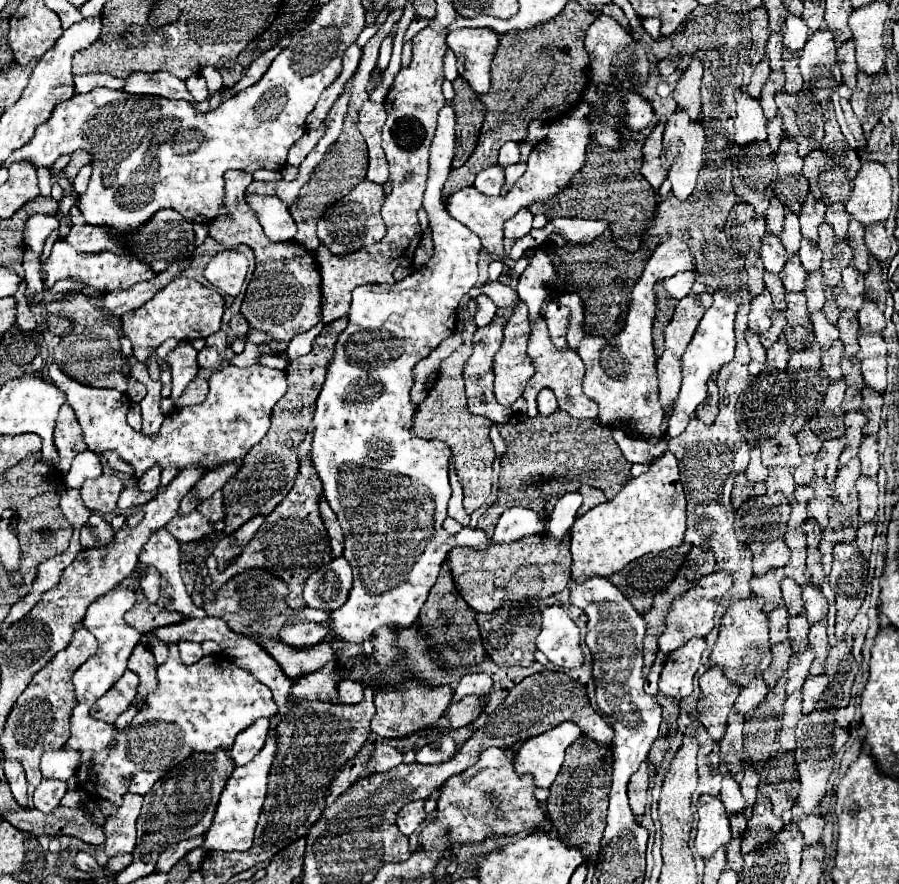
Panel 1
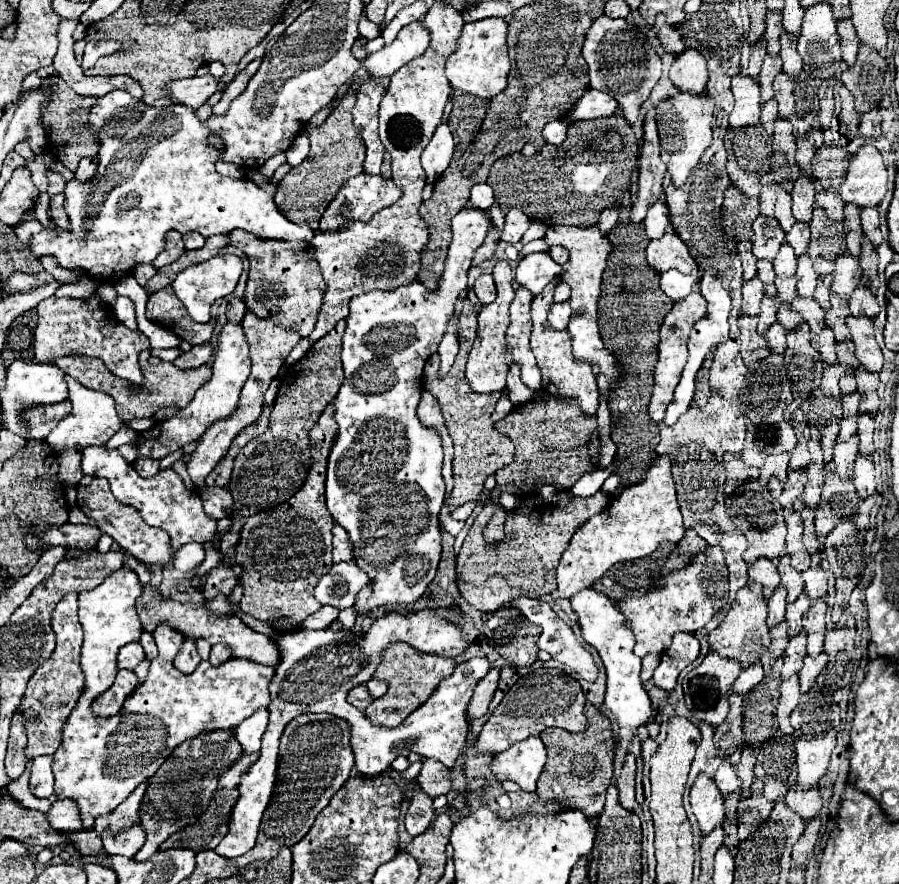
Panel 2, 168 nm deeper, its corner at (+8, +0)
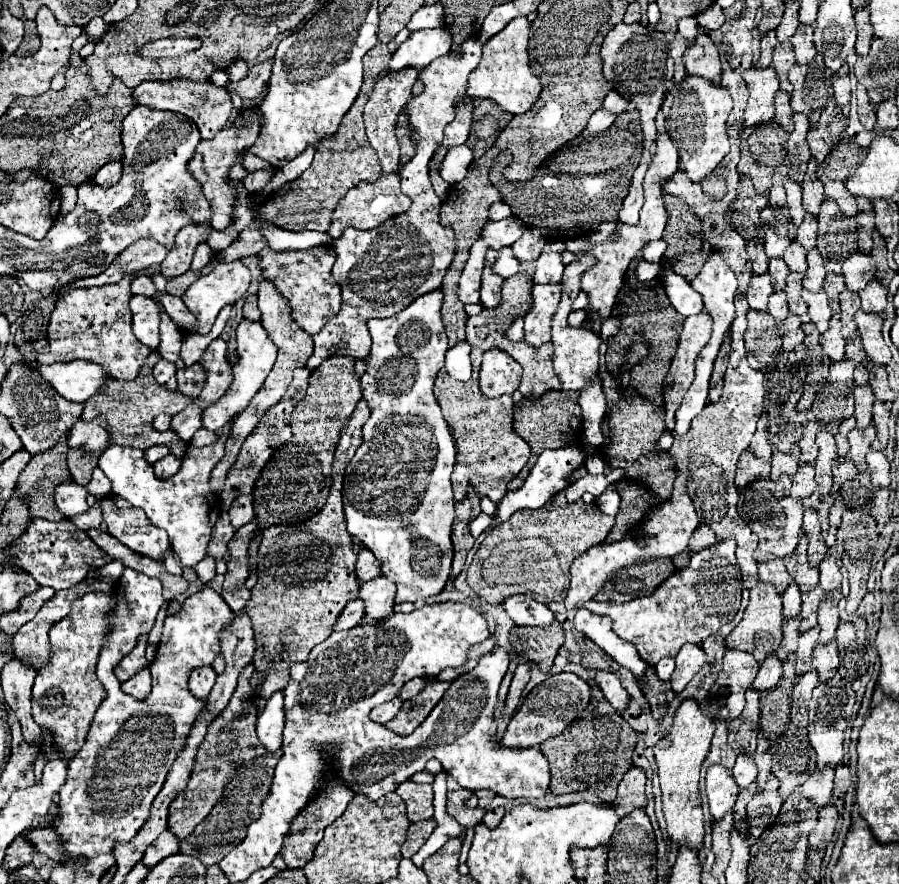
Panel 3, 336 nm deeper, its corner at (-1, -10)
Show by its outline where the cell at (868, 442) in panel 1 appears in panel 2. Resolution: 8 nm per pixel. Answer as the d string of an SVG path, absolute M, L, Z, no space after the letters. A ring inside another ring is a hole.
M861 414L859 416L859 430L857 430L857 436L861 440L861 444L859 444L861 454L873 452L873 432L875 432L873 414Z

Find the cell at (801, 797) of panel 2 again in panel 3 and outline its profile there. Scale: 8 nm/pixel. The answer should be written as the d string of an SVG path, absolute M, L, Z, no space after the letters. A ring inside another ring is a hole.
M822 768L814 772L802 786L802 794L812 800L818 808L824 808L830 804L832 798L832 780L834 780L834 768Z

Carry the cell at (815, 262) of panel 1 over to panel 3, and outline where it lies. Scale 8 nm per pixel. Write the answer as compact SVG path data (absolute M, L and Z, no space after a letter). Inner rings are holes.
M804 216L802 226L798 228L796 234L796 242L804 248L804 250L812 250L816 246L816 230L818 230L818 222L814 216Z

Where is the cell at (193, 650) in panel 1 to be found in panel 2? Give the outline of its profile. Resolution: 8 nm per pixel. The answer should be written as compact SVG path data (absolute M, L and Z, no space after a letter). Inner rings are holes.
M187 638L185 644L183 644L183 648L181 648L181 652L175 658L175 668L179 672L183 672L183 674L191 674L199 666L199 662L201 662L201 656L197 654L195 642Z

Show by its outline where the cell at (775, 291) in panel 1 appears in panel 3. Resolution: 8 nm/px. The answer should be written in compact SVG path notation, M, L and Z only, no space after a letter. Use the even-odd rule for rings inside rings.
M772 258L772 260L770 260L768 274L770 274L770 278L772 278L772 288L774 288L776 292L784 290L784 280L786 280L786 276L788 276L788 268L786 268L786 264L784 264L782 258Z

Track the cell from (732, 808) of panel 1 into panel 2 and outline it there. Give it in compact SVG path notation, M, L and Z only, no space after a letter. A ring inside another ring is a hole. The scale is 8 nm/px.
M727 760L721 762L721 766L719 766L717 774L715 774L715 782L717 782L717 786L721 788L723 794L731 794L741 786L741 780L737 776L737 768Z

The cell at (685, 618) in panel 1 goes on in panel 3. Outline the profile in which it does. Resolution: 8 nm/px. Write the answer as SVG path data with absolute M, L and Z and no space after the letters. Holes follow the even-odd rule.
M730 538L706 550L700 550L700 554L692 556L688 568L674 572L674 576L662 582L662 586L658 586L658 592L654 592L652 596L630 600L626 604L604 602L604 612L596 608L598 604L594 600L584 606L592 612L610 616L614 622L614 632L622 640L632 642L638 648L642 660L654 666L662 658L674 658L682 644L700 644L736 616L742 596L742 576L738 570L734 548L736 542Z

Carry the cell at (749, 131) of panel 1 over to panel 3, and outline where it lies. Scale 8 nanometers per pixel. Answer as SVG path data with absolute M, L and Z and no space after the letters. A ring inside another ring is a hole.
M750 68L744 74L748 84L748 104L744 112L744 124L756 126L774 118L774 96L778 92L778 76L774 68Z

